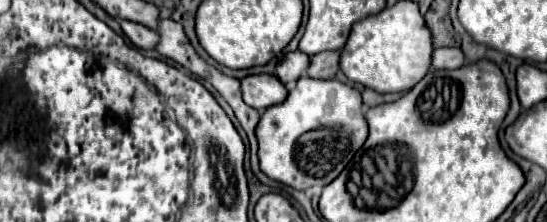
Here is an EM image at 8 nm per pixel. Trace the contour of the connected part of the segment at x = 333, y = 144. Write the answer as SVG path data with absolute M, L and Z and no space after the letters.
M301 76L285 102L265 110L255 134L259 140L259 168L271 180L295 190L327 186L341 174L367 138L361 94L337 80Z

